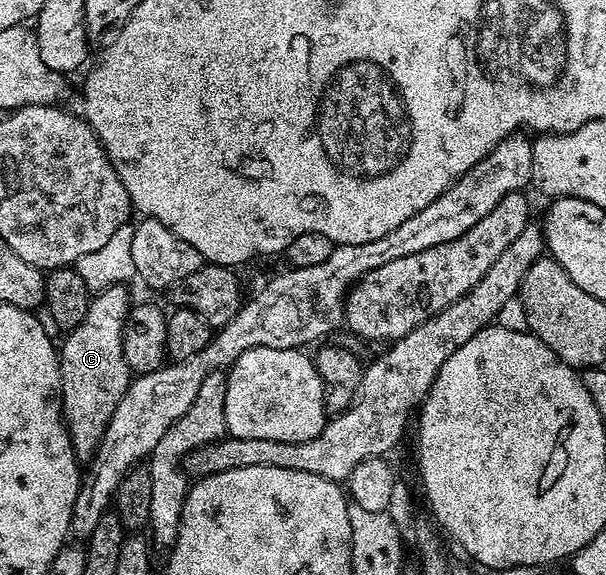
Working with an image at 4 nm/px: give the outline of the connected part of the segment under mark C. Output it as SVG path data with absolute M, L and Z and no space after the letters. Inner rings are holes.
M125 285L106 287L90 299L90 307L75 330L60 342L62 367L62 416L79 463L86 464L98 450L98 442L116 412L116 404L132 381L132 371L124 360L122 333L130 314L132 299Z

